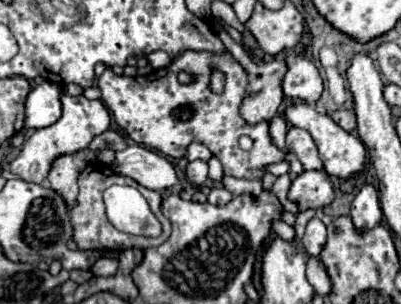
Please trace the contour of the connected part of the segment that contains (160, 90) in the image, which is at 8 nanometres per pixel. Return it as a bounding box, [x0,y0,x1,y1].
[98,51,284,181]

